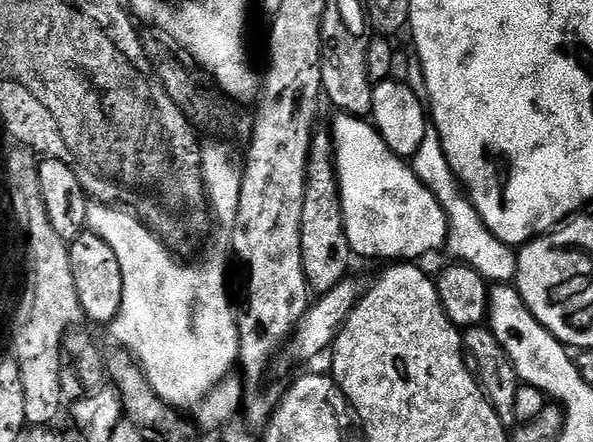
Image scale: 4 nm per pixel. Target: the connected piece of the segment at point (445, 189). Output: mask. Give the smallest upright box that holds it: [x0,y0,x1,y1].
[410,126,510,268]

